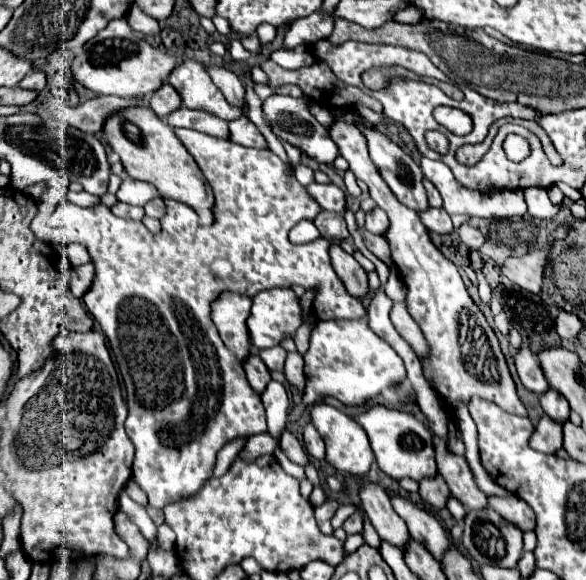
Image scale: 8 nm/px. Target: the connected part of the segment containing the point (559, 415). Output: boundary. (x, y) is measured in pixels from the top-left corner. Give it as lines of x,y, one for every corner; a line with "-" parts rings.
548,389
546,393
540,395
540,405
542,405
544,413
556,423
566,423
570,419
570,405
568,405
568,401
554,389

